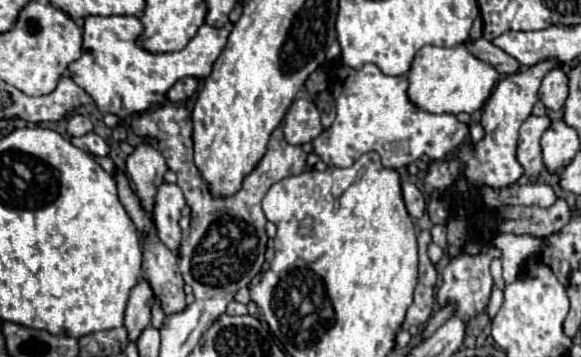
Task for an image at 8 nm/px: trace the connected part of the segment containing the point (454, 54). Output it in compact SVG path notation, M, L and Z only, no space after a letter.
M426 45L422 47L410 67L408 73L408 97L412 103L416 103L420 109L428 113L474 113L482 109L486 99L490 97L494 85L500 81L500 73L474 57L468 49L468 45L456 45L456 47L434 47Z

